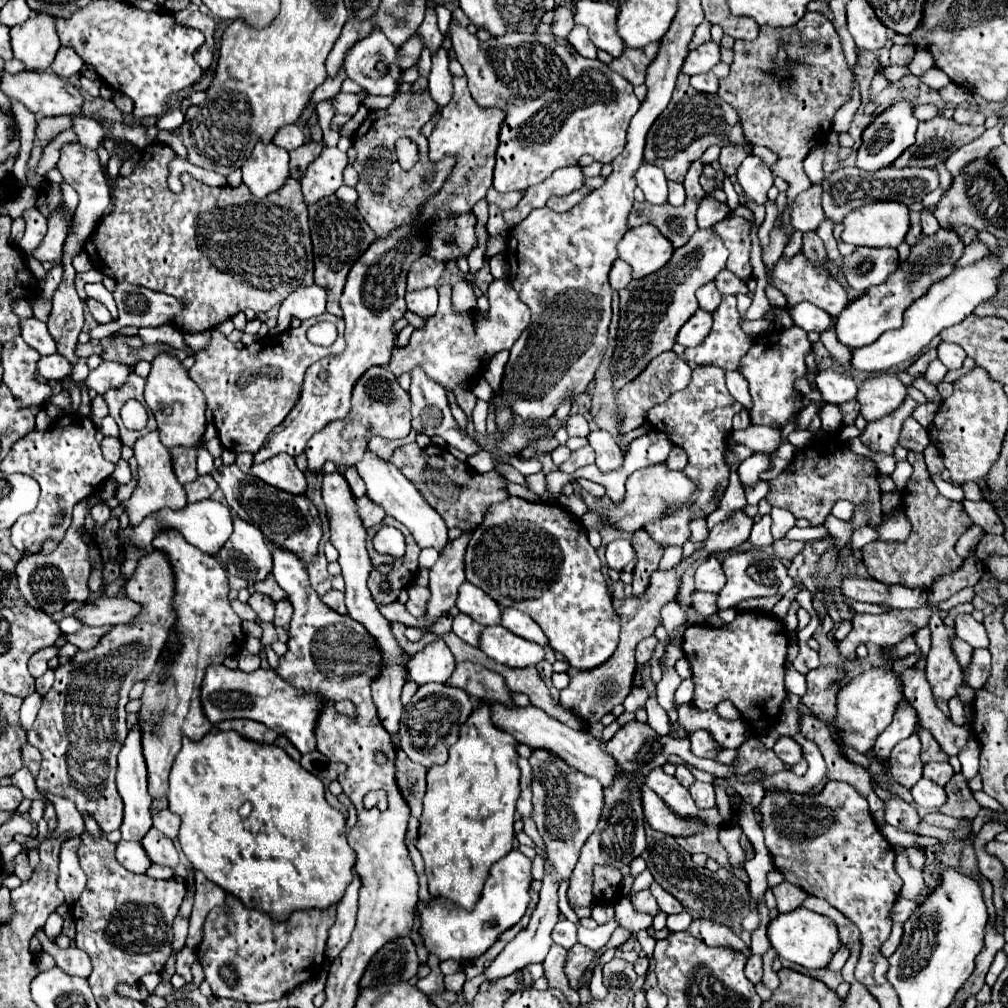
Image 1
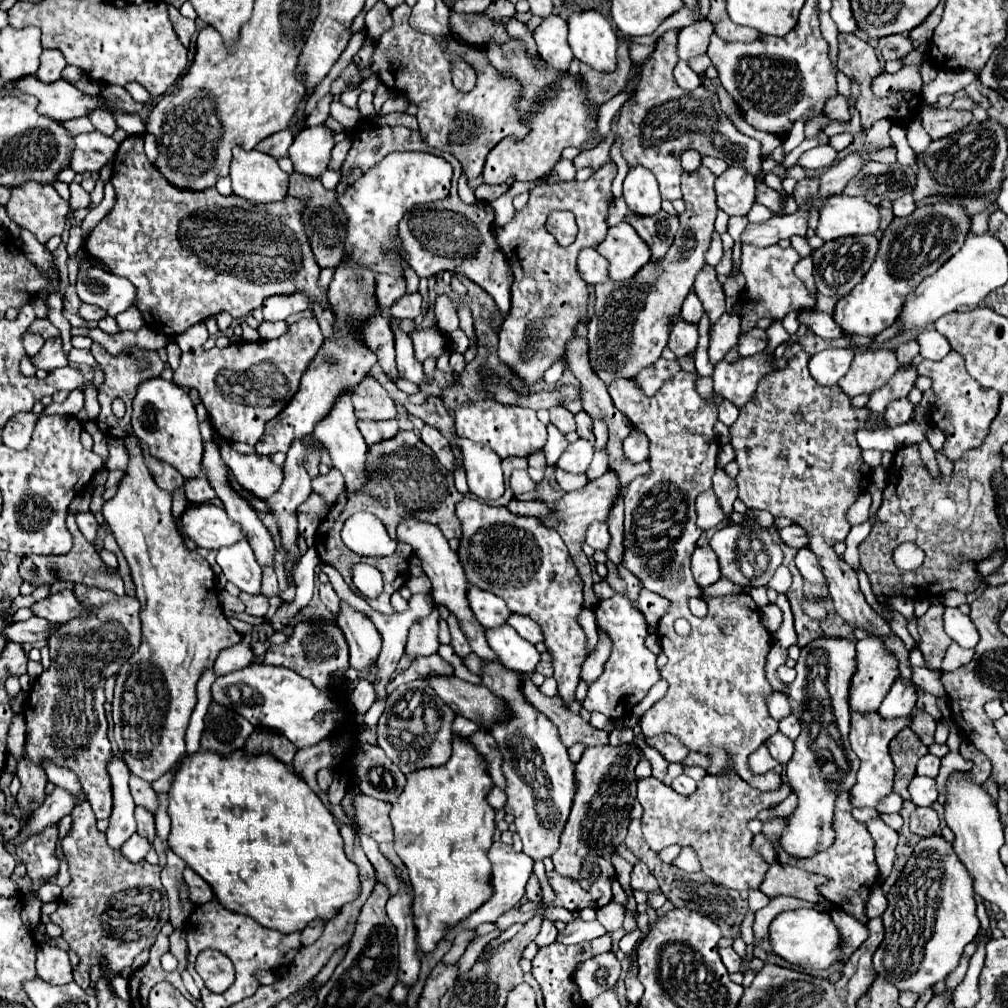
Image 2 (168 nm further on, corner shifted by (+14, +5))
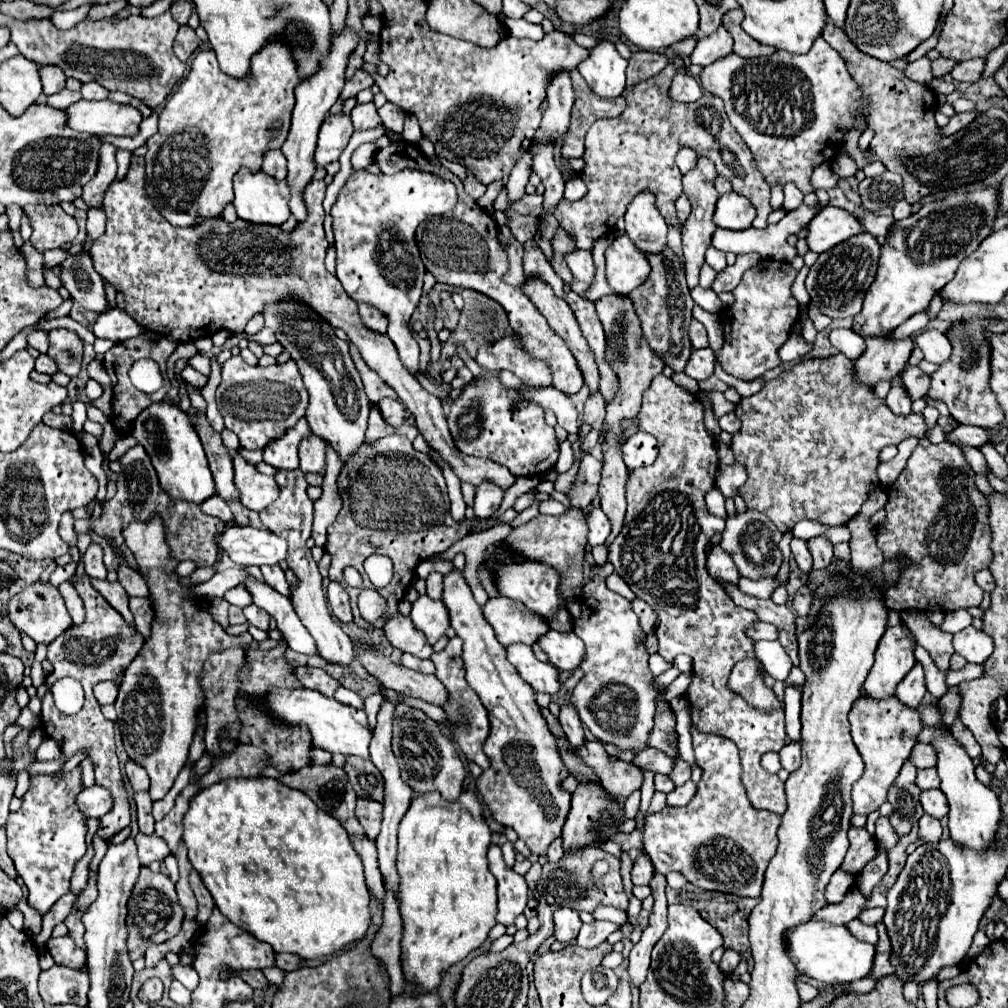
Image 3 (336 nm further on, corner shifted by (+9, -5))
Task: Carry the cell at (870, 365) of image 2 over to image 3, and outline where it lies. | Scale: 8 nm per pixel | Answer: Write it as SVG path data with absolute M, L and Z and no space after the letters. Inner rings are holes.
M891 334L885 336L863 336L867 342L867 350L859 360L855 360L857 378L867 384L875 386L879 380L893 380L899 372L903 372L909 354L913 350L913 338L893 338Z

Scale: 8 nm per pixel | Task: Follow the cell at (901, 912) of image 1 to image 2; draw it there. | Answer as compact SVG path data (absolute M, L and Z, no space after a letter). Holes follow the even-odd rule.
M876 886L876 888L872 890L872 894L870 894L868 904L866 904L866 914L868 914L868 918L878 918L878 916L882 916L886 906L888 906L888 900L886 900L882 888Z

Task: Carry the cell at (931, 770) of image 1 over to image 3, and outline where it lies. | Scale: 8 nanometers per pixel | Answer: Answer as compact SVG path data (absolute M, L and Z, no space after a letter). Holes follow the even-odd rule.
M927 768L927 770L919 770L917 772L917 780L915 784L921 790L931 790L931 788L939 788L939 776L935 772L935 768Z

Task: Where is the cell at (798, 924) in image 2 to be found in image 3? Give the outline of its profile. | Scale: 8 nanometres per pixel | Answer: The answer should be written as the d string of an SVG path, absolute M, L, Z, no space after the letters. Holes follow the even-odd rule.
M807 922L797 928L791 928L787 932L787 946L789 946L789 956L797 964L799 972L821 980L825 984L849 984L855 980L865 978L871 968L873 968L873 956L875 956L875 946L863 940L857 940L847 926L837 926L831 922Z

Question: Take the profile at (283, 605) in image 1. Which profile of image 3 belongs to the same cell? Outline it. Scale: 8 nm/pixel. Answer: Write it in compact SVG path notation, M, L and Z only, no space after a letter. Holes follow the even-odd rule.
M261 566L261 572L271 588L275 588L281 594L289 594L289 586L285 582L285 572L281 570L281 566Z

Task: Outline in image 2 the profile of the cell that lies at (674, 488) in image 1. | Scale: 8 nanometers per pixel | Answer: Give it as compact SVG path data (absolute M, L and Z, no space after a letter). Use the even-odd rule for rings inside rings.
M608 470L604 476L600 476L596 480L590 480L582 490L568 492L564 498L560 498L556 502L556 508L554 508L554 514L552 516L540 518L544 526L550 526L550 528L558 530L558 534L564 540L564 544L568 546L568 552L570 552L570 556L572 556L572 560L574 560L574 564L576 564L576 568L578 568L578 572L580 572L580 576L584 580L584 606L590 608L590 610L594 610L594 604L598 604L598 598L596 598L596 594L592 590L592 584L594 584L592 582L592 566L590 566L586 554L582 552L582 544L584 544L586 530L588 530L588 526L594 520L596 522L606 522L608 520L610 510L612 510L612 506L614 506L614 502L616 502L618 496L620 496L618 476L612 470Z

